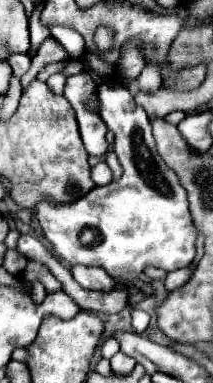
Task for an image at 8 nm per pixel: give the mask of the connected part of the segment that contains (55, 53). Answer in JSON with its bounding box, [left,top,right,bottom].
[21,38,69,90]

